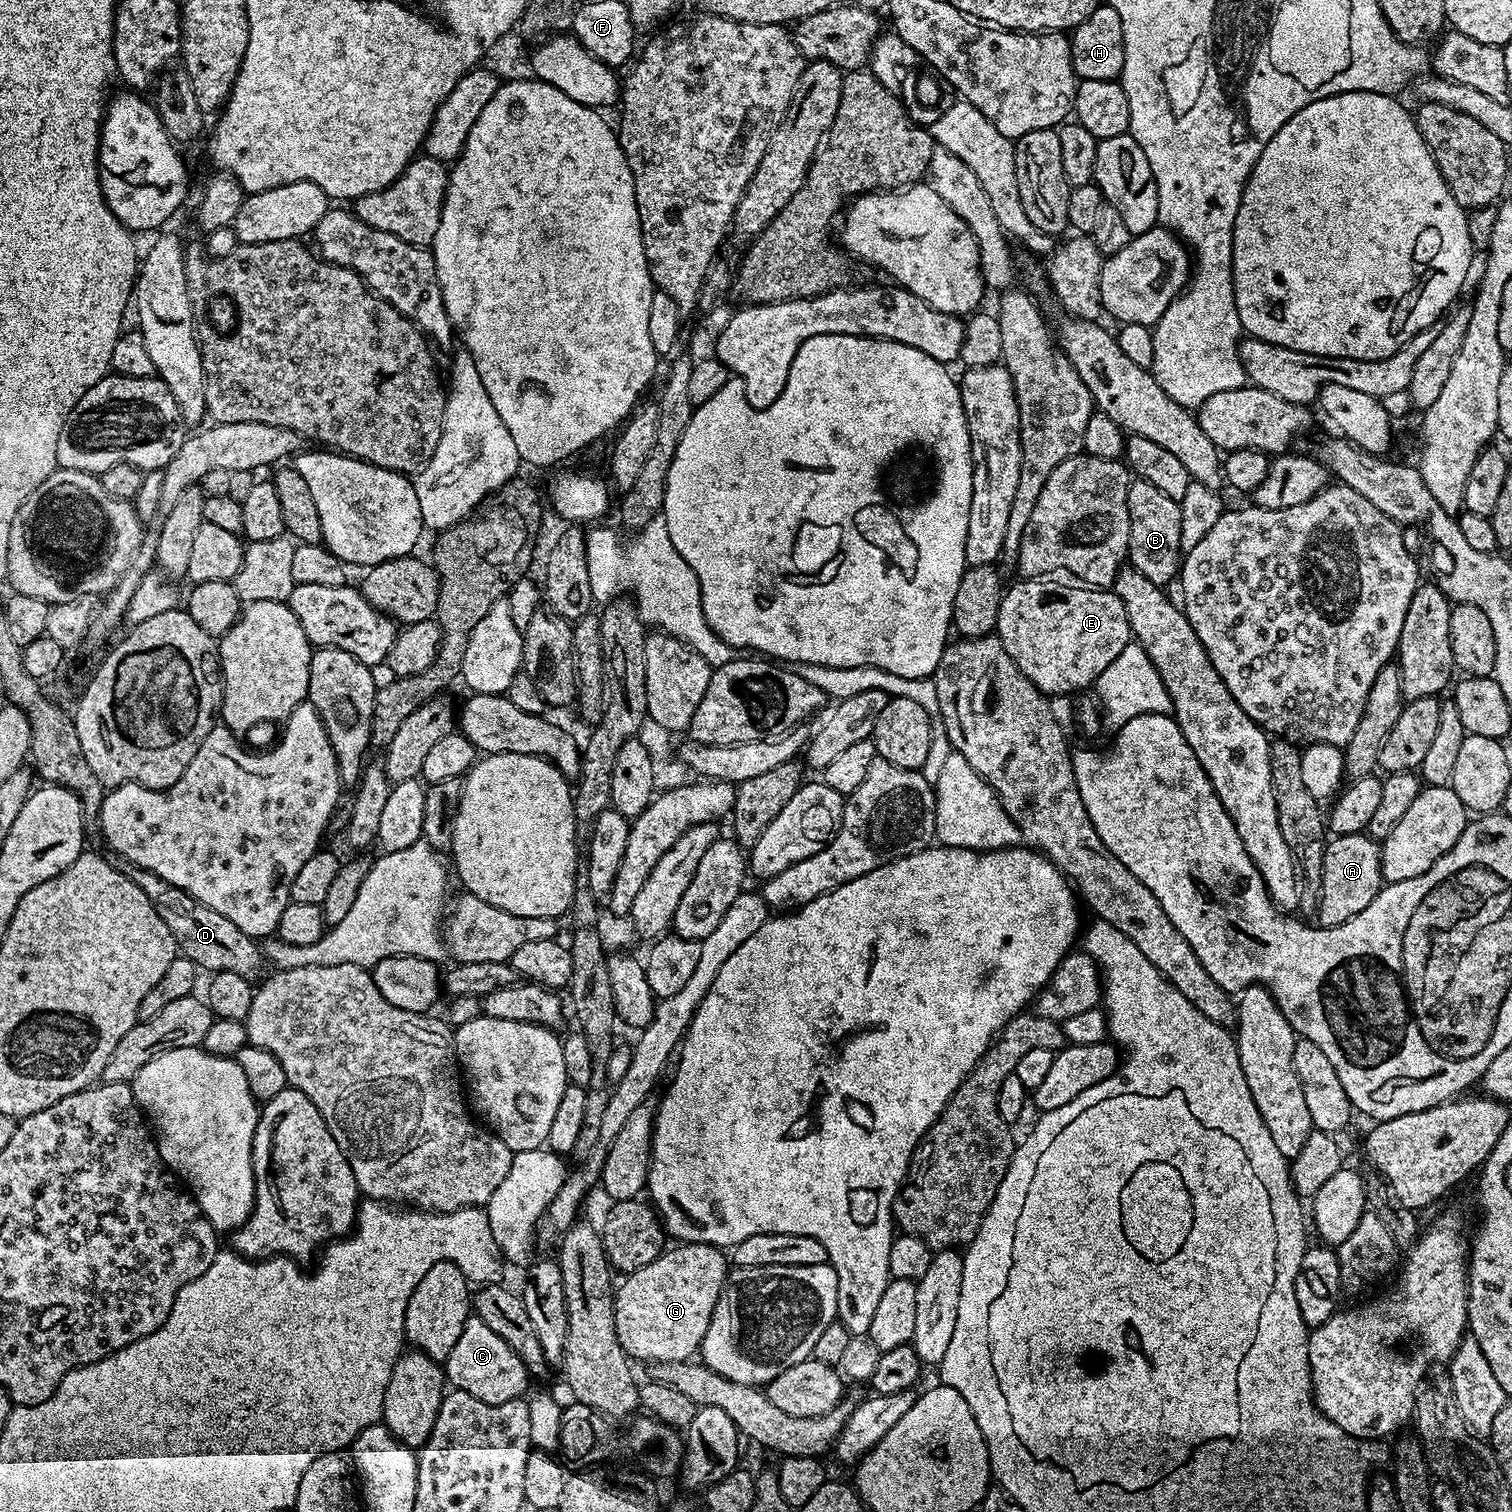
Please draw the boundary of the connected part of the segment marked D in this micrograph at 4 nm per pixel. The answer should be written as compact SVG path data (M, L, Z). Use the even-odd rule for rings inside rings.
M129 867L127 873L134 886L138 886L138 890L142 890L146 898L150 898L154 910L158 910L158 918L166 922L170 934L174 934L179 955L190 958L190 962L194 962L197 969L204 971L205 968L208 974L217 972L242 974L242 978L253 982L259 981L265 975L266 961L263 947L253 937L238 930L238 926L230 922L230 918L218 914L218 910L210 910L210 906L186 894L186 890L178 890L178 886L166 882L166 878L158 878L158 874L150 870Z

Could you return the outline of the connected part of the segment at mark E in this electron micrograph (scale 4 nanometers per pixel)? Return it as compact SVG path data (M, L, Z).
M1020 578L1012 589L1009 587L1003 593L994 632L1018 670L1022 670L1032 685L1049 698L1075 694L1079 688L1091 689L1102 670L1106 670L1106 666L1110 666L1110 662L1114 662L1114 658L1118 658L1118 654L1134 640L1126 606L1115 591L1073 586L1047 578Z

